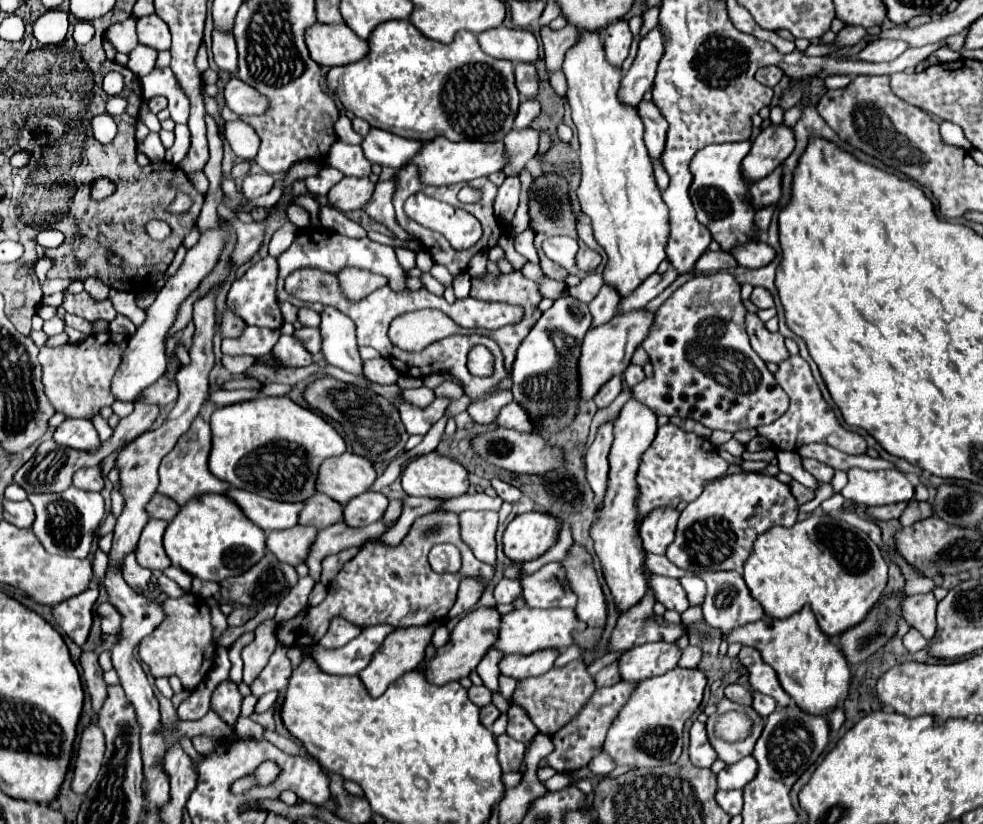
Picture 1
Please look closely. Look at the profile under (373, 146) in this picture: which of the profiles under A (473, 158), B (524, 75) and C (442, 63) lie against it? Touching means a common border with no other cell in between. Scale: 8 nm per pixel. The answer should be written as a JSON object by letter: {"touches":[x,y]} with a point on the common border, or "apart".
{"A":{"touches":[417,154]},"B":"apart","C":{"touches":[397,134]}}

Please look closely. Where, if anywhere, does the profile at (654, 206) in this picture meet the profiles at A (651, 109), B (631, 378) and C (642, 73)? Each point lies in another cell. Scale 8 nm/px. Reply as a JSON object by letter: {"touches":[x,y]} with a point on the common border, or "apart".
{"A":{"touches":[643,133]},"B":"apart","C":{"touches":[618,97]}}

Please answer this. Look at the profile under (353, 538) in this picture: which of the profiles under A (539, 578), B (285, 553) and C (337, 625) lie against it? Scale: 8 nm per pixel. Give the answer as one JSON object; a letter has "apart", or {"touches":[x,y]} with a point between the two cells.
{"A":"apart","B":{"touches":[309,546]},"C":"apart"}

